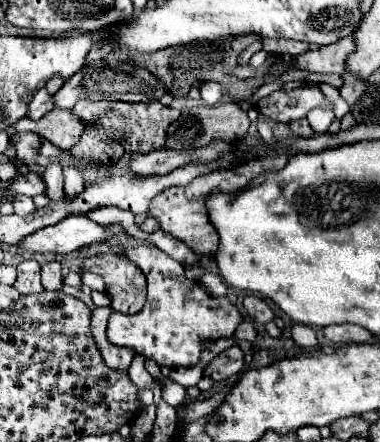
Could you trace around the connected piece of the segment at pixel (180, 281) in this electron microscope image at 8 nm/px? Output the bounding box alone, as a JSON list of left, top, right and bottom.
[107,245,243,367]

